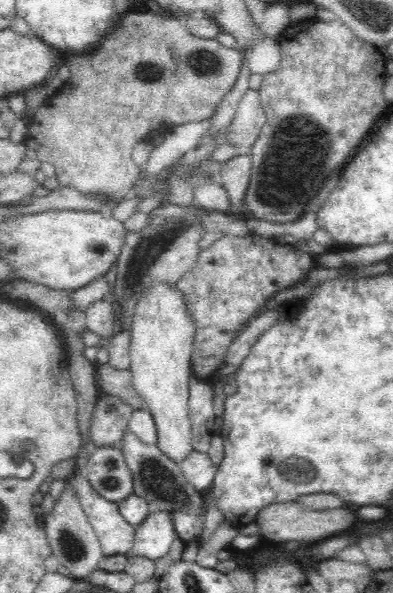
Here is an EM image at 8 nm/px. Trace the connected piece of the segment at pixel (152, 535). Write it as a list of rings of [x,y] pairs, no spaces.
[[[149,512],[135,527],[133,549],[136,556],[157,561],[169,553],[175,538],[177,535],[170,512]]]

